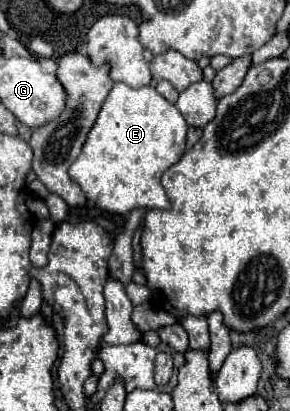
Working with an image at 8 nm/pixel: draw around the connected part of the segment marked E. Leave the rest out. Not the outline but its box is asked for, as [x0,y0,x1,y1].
[70,83,188,215]

